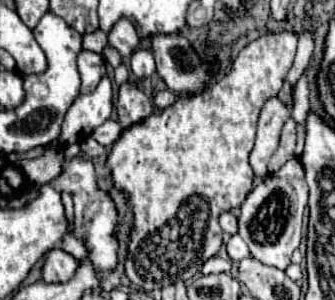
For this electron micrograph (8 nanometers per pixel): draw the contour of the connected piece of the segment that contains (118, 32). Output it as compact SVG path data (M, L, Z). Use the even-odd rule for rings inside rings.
M122 18L122 20L118 20L118 22L112 26L112 30L108 32L108 46L116 48L122 56L126 56L126 50L136 50L136 48L140 48L140 38L134 38L134 40L132 40L132 36L138 36L136 26L134 26L130 20Z

